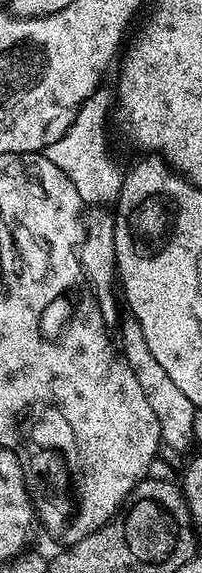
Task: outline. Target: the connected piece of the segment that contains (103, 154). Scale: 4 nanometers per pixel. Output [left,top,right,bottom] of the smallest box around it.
[43,88,123,206]

